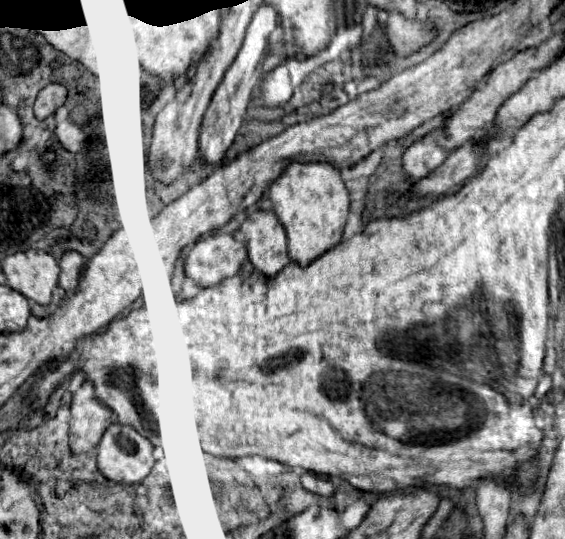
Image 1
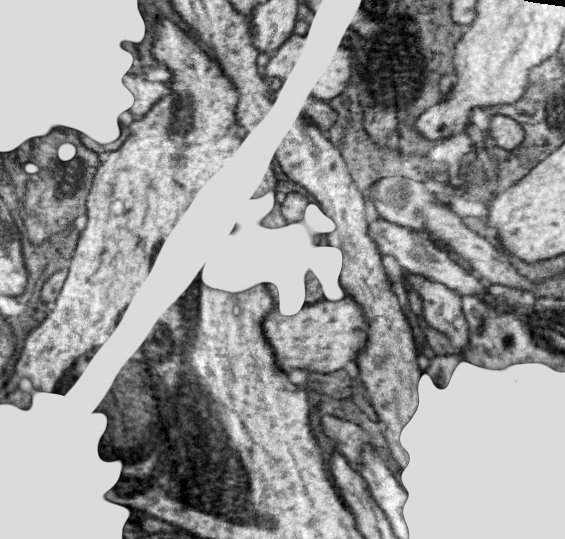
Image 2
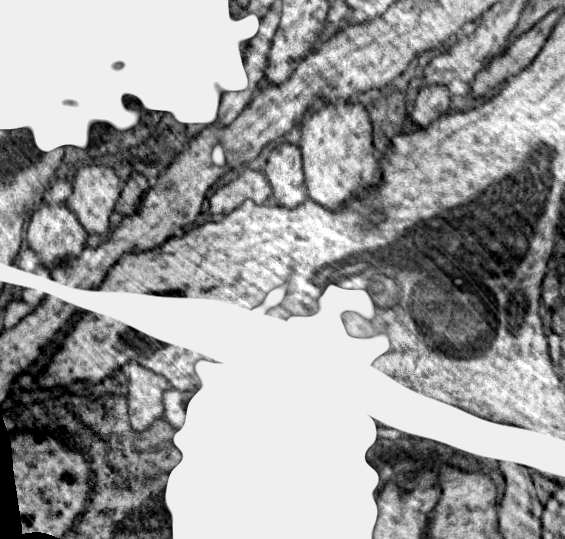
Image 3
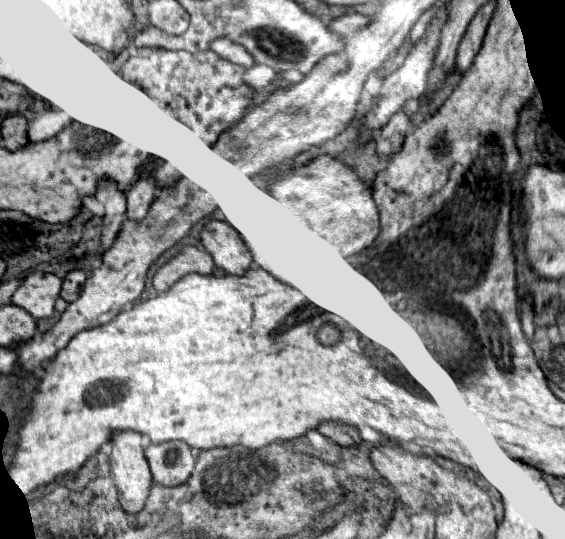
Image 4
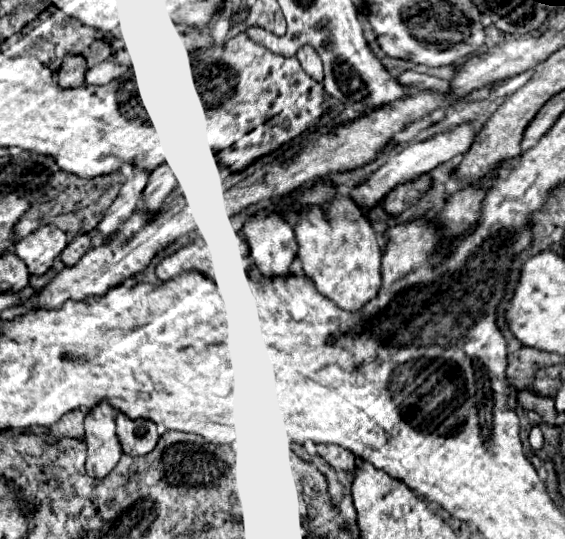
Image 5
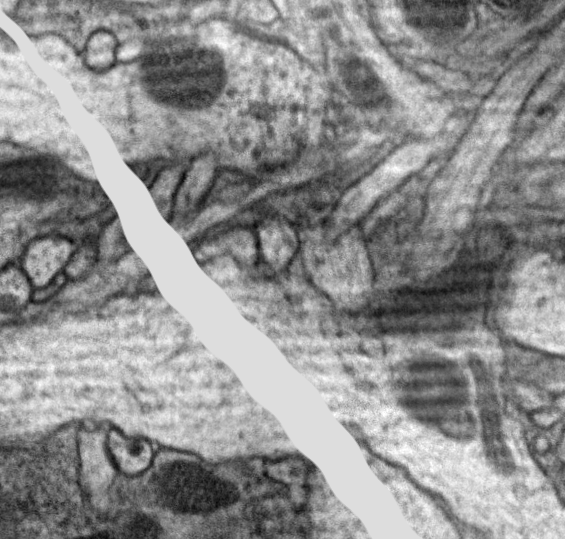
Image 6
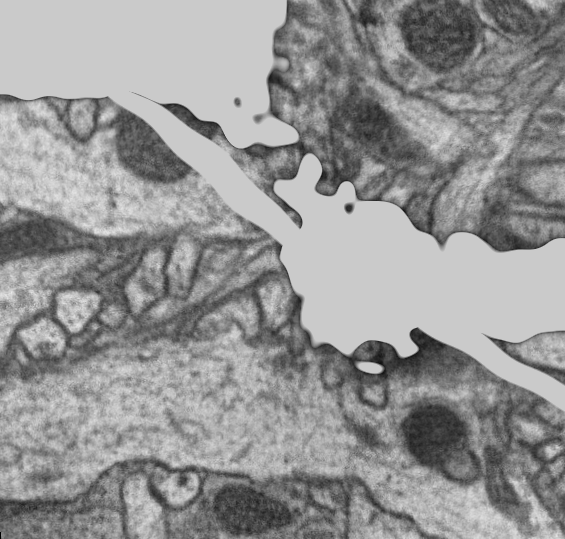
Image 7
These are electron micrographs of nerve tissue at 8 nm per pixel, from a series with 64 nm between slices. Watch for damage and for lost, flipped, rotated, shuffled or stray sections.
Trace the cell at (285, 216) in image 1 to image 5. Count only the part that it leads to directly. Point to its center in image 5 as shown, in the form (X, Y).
(337, 242)

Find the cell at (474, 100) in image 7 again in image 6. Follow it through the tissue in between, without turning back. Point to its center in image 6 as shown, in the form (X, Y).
(437, 76)

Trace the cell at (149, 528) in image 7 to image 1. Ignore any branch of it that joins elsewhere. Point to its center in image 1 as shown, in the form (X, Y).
(89, 419)

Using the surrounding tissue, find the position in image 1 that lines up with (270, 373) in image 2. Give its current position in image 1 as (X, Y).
(352, 258)

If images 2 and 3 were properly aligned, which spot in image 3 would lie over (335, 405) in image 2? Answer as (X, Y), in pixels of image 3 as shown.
(405, 104)

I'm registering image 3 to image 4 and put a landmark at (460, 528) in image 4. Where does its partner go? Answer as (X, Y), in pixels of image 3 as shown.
(454, 517)

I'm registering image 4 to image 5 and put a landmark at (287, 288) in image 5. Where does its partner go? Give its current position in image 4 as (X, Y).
(252, 286)

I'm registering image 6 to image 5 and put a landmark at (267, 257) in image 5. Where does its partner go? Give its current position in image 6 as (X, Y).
(273, 249)

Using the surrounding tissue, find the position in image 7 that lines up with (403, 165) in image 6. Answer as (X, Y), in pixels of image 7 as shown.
(408, 187)

